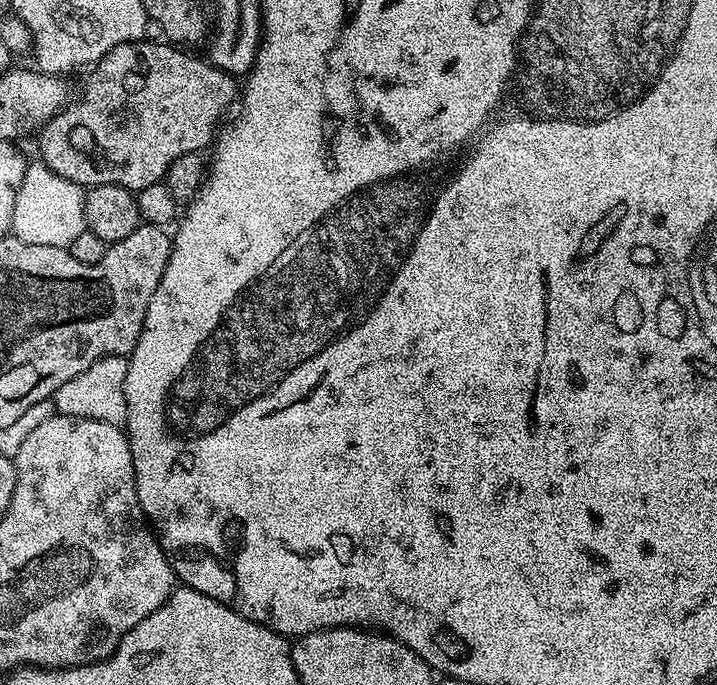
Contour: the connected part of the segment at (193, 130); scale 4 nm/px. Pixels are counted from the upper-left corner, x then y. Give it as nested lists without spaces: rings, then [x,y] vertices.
[[[151,38],[126,42],[125,44],[115,46],[94,65],[91,71],[87,73],[89,76],[88,81],[84,84],[84,97],[81,100],[73,99],[68,107],[63,108],[54,118],[50,118],[50,122],[46,122],[38,133],[41,154],[39,157],[43,160],[43,163],[47,164],[48,168],[54,170],[62,178],[66,178],[70,182],[81,186],[120,184],[124,188],[129,188],[135,194],[142,191],[146,186],[161,183],[166,173],[168,173],[170,162],[174,162],[174,158],[178,158],[182,154],[190,154],[191,152],[203,153],[213,143],[214,137],[217,135],[218,129],[225,119],[223,116],[231,108],[233,111],[234,105],[237,103],[237,77],[232,76],[229,72],[225,72],[223,68],[219,68],[216,64],[213,64],[211,59],[204,57],[203,60],[200,56],[191,56],[188,53],[191,51],[185,50],[183,47],[175,44],[167,42],[159,43],[155,44]]]

